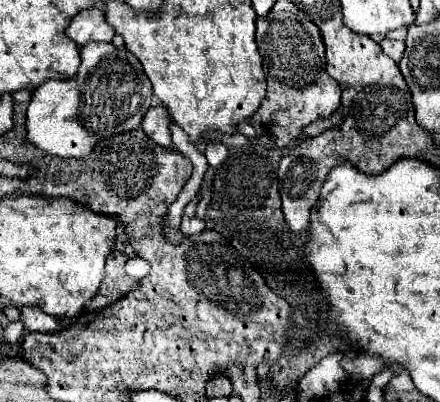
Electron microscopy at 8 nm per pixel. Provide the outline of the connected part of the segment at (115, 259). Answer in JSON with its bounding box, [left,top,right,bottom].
[86,251,140,309]

